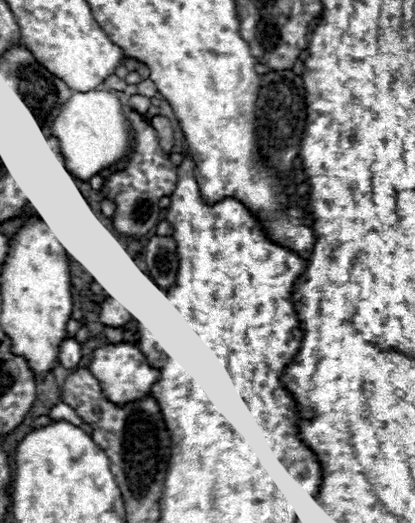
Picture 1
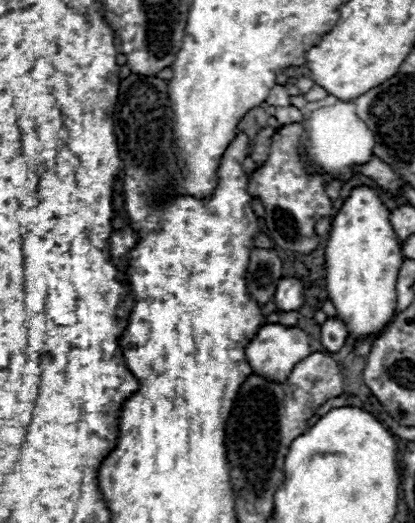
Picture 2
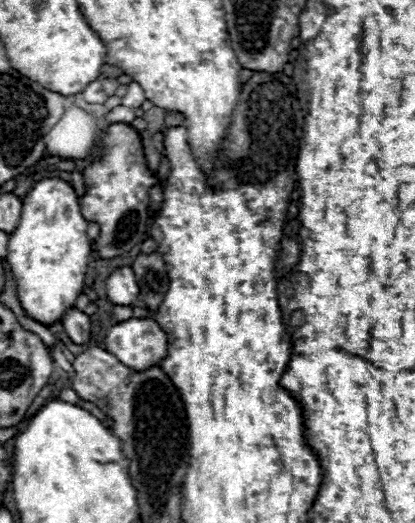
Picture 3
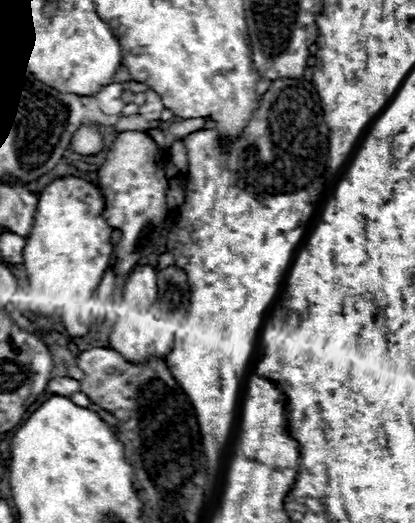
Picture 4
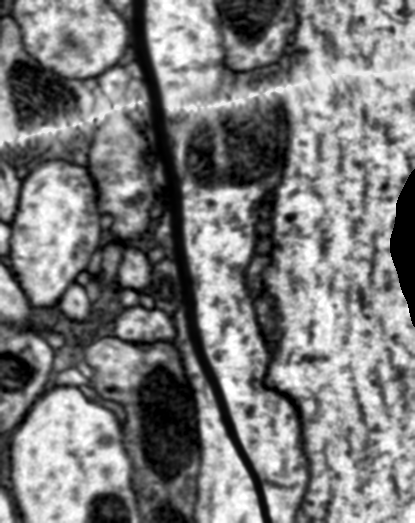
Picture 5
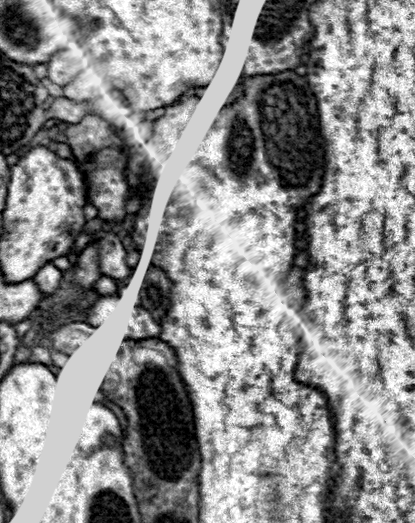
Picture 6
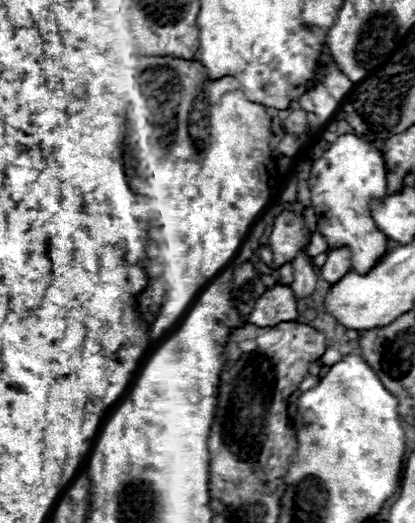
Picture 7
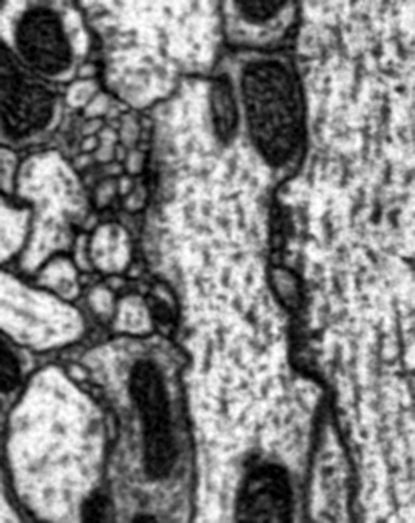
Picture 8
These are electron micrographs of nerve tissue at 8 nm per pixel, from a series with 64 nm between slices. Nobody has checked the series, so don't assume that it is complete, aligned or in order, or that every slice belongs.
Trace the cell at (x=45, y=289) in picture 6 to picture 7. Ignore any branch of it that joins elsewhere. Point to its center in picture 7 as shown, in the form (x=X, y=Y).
(x=338, y=263)

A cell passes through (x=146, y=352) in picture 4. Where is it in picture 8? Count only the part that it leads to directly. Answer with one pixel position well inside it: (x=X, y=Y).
(x=132, y=317)

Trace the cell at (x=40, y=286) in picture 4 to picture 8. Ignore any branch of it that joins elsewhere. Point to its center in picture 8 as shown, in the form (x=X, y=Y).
(x=45, y=182)

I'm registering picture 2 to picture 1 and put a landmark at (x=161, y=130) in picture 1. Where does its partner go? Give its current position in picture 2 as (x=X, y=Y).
(x=261, y=137)

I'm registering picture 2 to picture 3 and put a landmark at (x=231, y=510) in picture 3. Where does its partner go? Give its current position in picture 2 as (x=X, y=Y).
(x=183, y=510)

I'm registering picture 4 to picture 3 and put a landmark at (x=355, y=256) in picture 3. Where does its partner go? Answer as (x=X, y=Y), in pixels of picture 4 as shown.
(x=349, y=251)

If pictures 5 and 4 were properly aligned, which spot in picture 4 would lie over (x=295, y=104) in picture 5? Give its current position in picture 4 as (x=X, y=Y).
(x=333, y=111)

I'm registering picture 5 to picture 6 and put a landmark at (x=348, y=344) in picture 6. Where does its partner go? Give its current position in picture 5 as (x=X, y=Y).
(x=317, y=337)

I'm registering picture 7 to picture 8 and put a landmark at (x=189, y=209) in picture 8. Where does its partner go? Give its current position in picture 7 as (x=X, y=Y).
(x=237, y=211)

